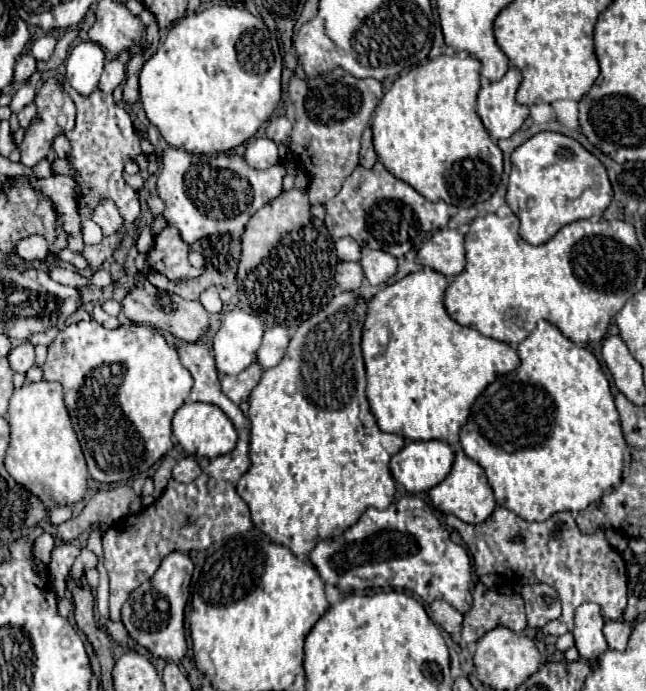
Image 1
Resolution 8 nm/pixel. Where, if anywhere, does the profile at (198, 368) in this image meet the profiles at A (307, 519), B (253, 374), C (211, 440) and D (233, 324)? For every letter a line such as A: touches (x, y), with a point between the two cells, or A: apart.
A: touches (248, 422)
B: touches (225, 394)
C: touches (219, 408)
D: touches (215, 363)

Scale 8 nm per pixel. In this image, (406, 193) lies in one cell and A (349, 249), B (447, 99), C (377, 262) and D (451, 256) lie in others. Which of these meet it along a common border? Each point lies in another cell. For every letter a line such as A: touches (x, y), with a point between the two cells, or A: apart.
A: touches (351, 238)
B: touches (412, 186)
C: touches (381, 250)
D: touches (428, 236)

